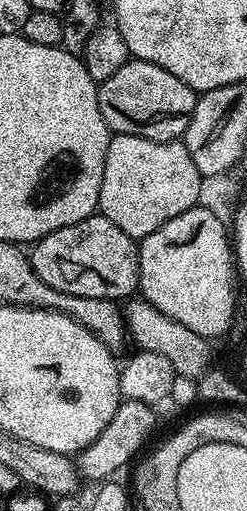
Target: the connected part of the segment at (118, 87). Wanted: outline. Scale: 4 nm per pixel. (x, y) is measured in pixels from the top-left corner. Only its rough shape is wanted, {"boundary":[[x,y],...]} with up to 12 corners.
{"boundary":[[151,62],[100,83],[114,134],[185,135],[198,94]]}

